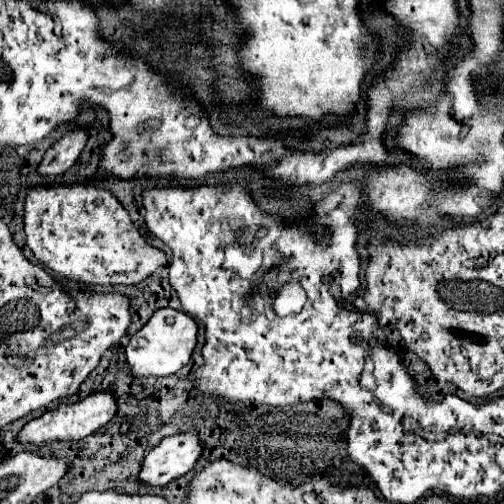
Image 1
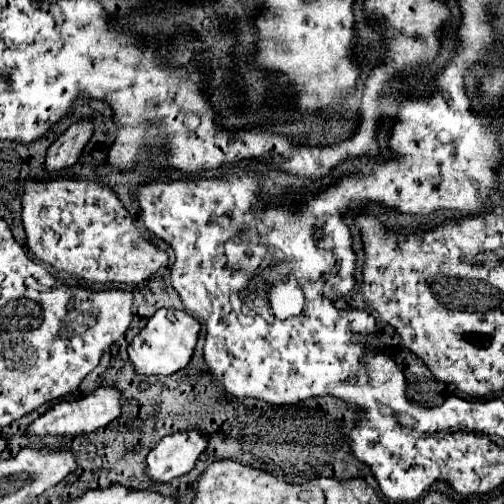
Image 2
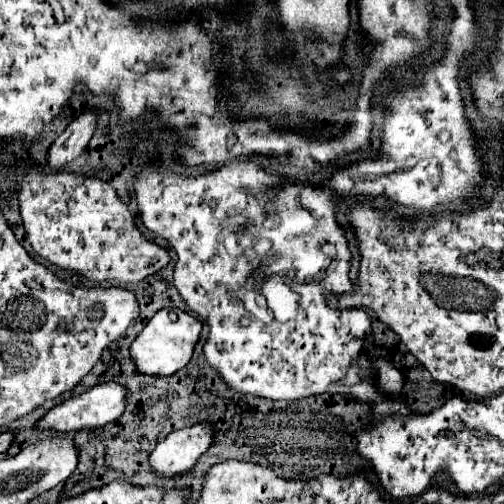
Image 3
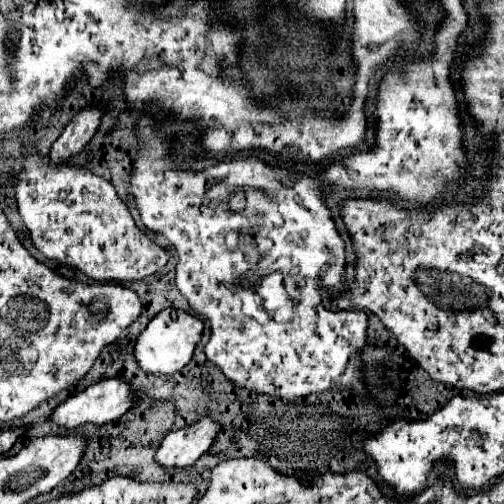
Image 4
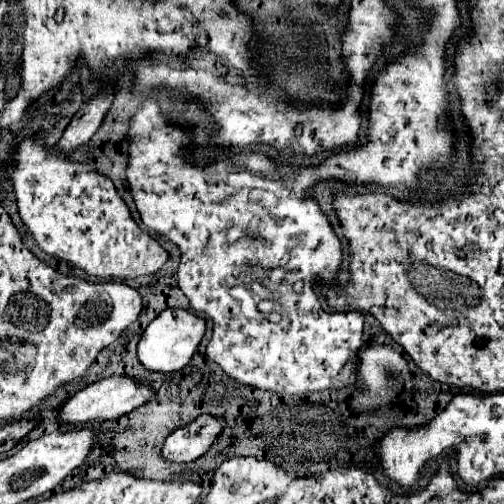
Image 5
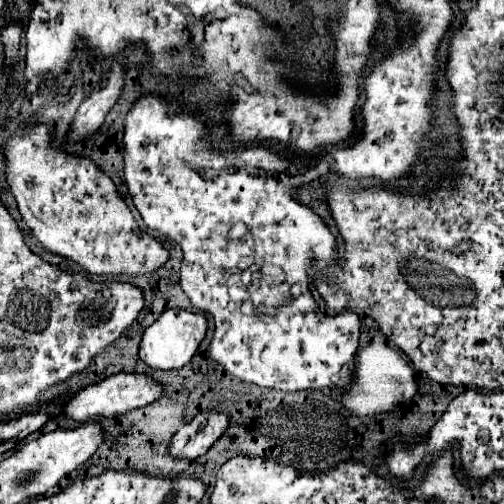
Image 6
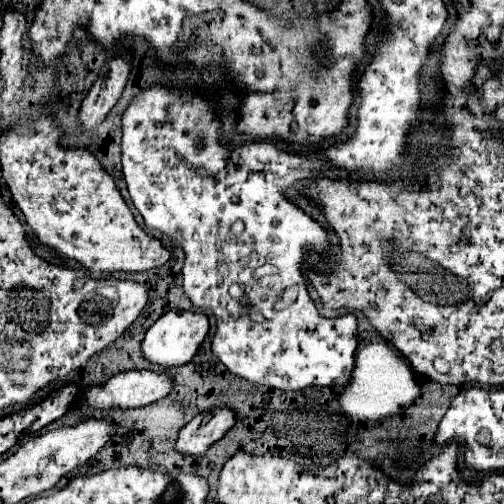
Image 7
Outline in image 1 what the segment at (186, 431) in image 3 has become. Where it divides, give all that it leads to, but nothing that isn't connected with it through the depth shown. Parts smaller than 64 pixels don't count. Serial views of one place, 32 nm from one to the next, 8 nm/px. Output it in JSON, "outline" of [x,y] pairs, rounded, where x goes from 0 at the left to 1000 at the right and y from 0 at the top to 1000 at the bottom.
{"outline":[[[345,861],[329,865],[310,889],[286,909],[278,952],[294,964],[325,964],[345,948],[377,937],[401,901],[405,877],[393,861]]]}

